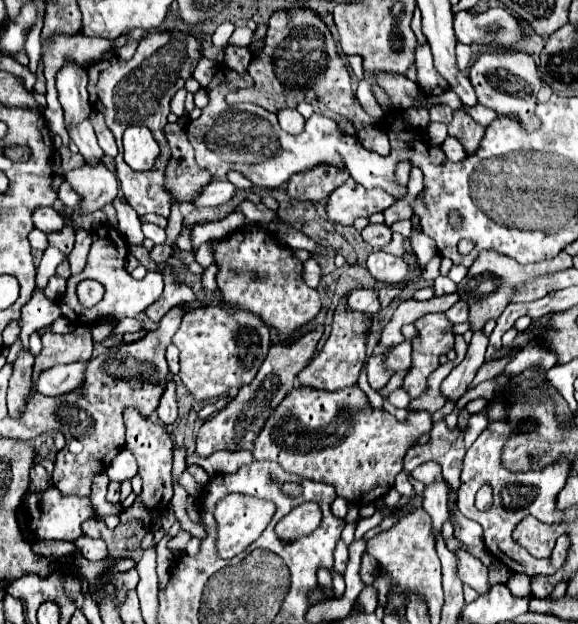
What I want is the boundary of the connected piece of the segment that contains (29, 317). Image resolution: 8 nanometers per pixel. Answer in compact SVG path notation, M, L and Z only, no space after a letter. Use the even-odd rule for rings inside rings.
M36 288L32 298L22 306L20 339L23 347L29 350L30 334L38 328L50 326L56 318L60 318L60 306L54 300L48 300L40 288Z

